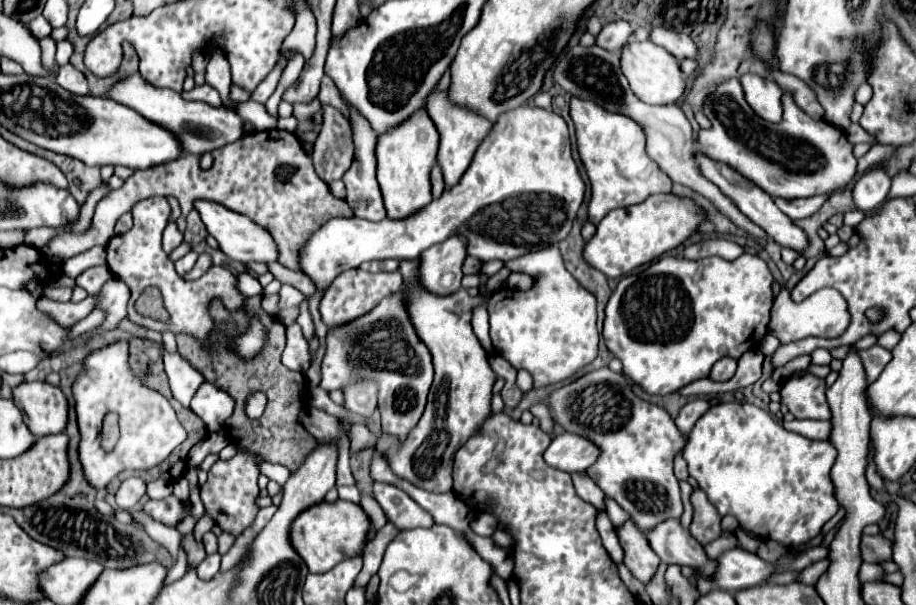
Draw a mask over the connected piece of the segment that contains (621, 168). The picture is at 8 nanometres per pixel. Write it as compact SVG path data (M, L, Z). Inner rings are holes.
M571 97L571 119L577 131L579 155L591 181L589 221L597 225L609 211L645 201L649 195L671 193L673 181L647 155L645 129L627 115L609 113L597 103Z

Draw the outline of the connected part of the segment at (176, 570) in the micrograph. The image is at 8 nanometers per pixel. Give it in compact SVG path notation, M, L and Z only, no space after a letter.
M179 548L179 555L177 559L177 563L171 568L170 571L167 572L164 585L168 585L173 581L176 581L183 577L187 572L187 556L185 551L182 548Z

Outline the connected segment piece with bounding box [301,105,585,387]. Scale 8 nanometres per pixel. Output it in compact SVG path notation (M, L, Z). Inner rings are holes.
M527 105L527 107L517 107L515 111L507 111L497 119L491 135L477 149L473 163L465 171L461 181L457 185L453 185L449 191L443 191L443 195L439 199L433 199L429 205L425 205L423 211L419 209L405 219L367 221L367 219L355 219L355 217L351 217L351 219L337 217L337 219L327 221L319 231L315 231L315 235L311 235L311 239L305 243L305 251L301 253L303 271L319 287L319 291L313 297L309 297L309 309L311 309L313 321L315 321L317 335L321 339L321 349L317 351L313 365L305 373L305 377L309 381L307 385L317 387L317 383L321 381L319 365L321 365L321 357L323 357L323 347L325 347L323 339L327 333L327 325L321 321L317 307L323 297L323 289L341 271L355 269L361 263L371 261L371 259L413 261L419 257L421 251L425 251L427 247L431 247L435 243L445 241L451 235L461 235L467 239L467 255L477 257L483 263L493 261L493 259L507 263L525 253L541 251L545 247L557 245L559 241L563 241L571 231L573 219L583 203L583 197L585 197L585 181L581 179L579 167L573 159L567 123L553 111L545 111L545 109Z

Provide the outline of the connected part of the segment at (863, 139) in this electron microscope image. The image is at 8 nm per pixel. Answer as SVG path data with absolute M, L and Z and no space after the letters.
M851 125L851 127L845 131L845 135L847 135L847 139L849 139L853 145L857 145L857 143L869 143L869 145L875 145L875 143L877 143L875 137L871 137L861 125Z

